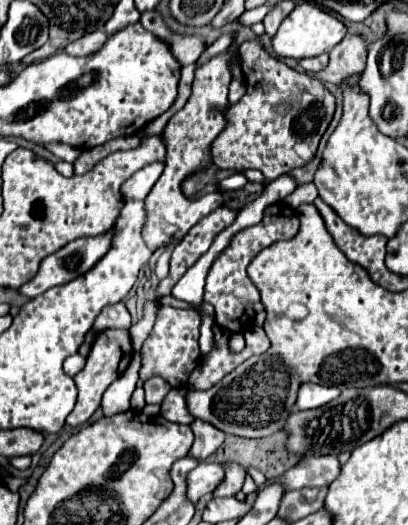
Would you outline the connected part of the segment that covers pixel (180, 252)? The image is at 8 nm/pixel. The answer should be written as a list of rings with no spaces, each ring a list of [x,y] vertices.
[[[223,204],[217,210],[213,210],[213,214],[207,214],[205,218],[201,218],[201,222],[197,222],[197,226],[193,226],[193,230],[185,234],[185,238],[173,250],[169,276],[158,284],[157,300],[171,294],[177,280],[187,272],[187,268],[191,268],[211,248],[217,234],[235,222],[237,214],[239,214],[237,210],[229,210],[229,206]]]

